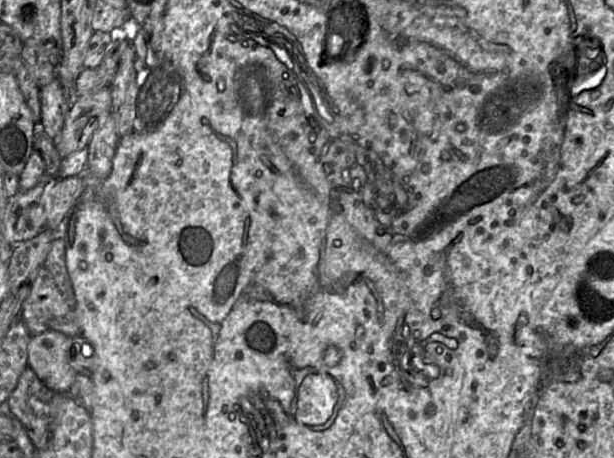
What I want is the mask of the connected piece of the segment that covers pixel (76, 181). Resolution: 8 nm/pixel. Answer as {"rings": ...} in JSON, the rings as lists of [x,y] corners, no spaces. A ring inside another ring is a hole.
{"rings":[[[81,174],[62,179],[51,179],[45,186],[41,203],[47,219],[43,230],[57,231],[62,220],[73,207],[83,191],[84,181]]]}

